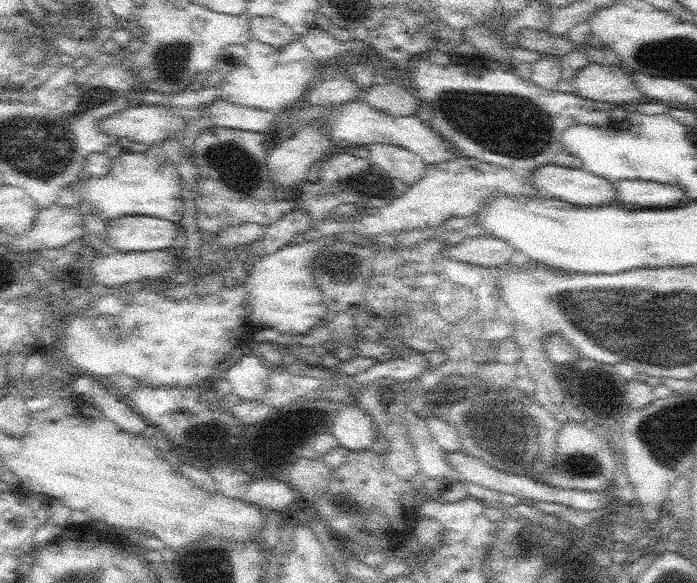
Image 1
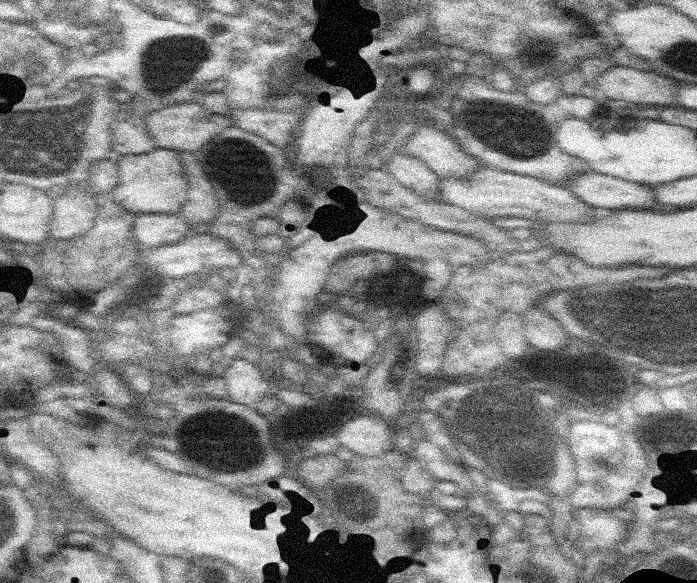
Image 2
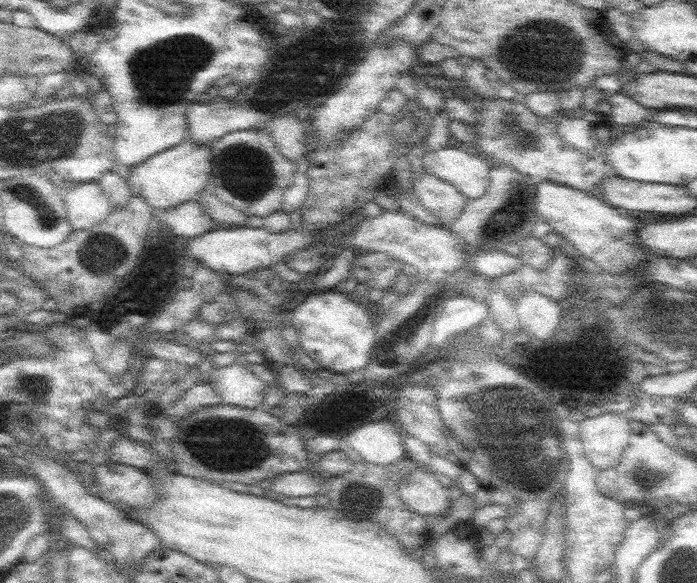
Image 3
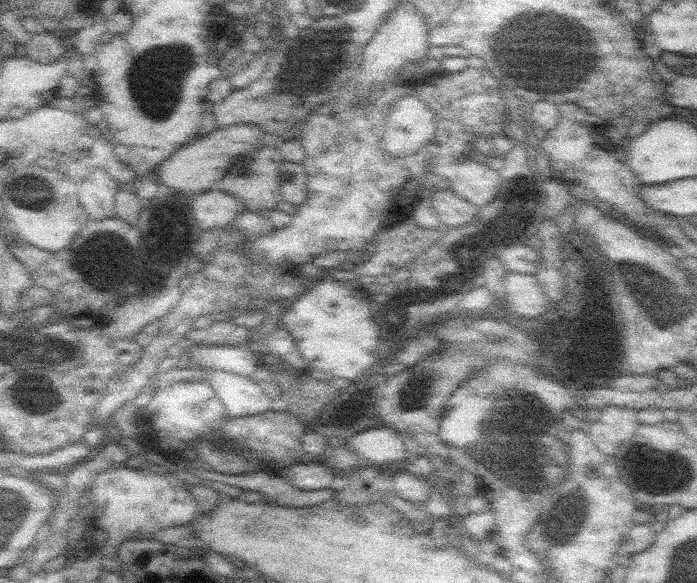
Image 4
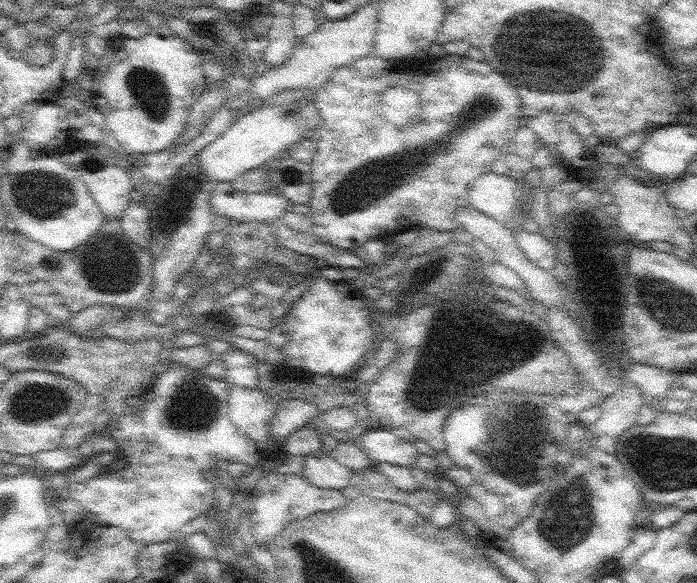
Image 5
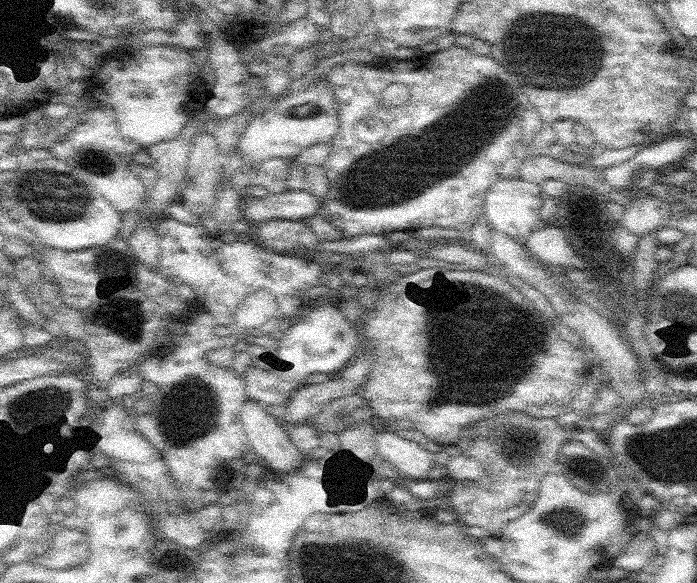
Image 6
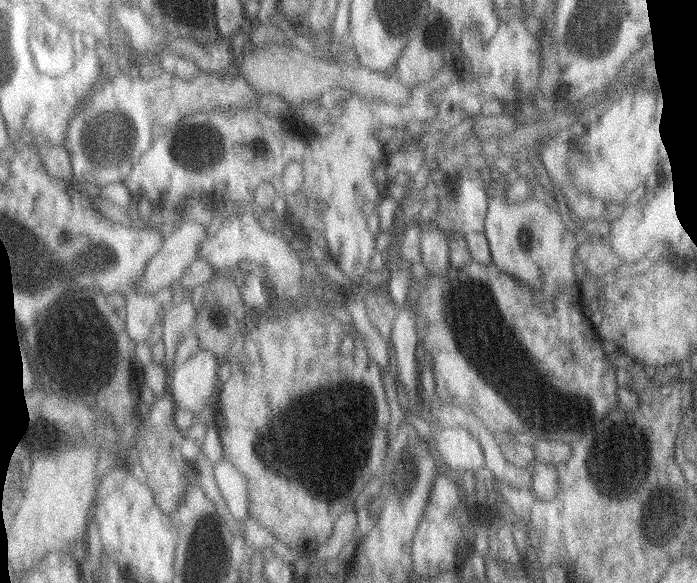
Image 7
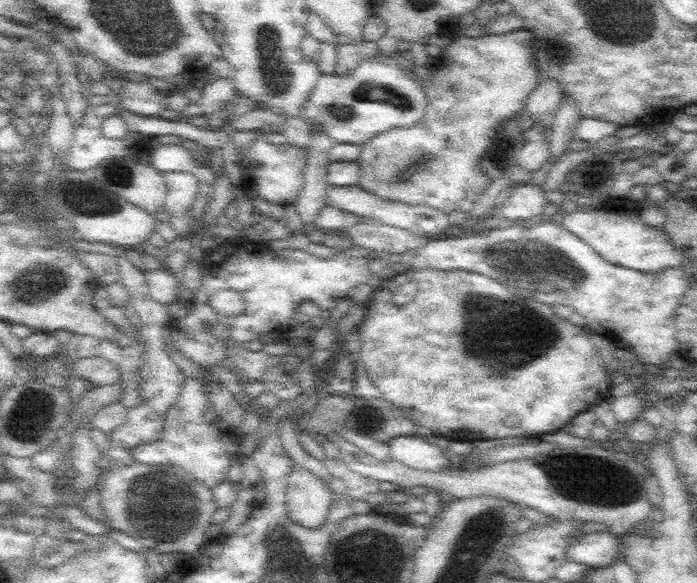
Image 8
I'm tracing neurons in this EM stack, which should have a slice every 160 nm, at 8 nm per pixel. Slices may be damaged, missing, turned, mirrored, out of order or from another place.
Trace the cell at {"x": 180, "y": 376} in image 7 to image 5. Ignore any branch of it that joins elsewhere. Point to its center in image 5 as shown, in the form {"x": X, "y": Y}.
{"x": 383, "y": 447}

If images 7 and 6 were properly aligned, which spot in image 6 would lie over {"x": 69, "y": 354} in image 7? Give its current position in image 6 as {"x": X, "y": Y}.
{"x": 368, "y": 577}

